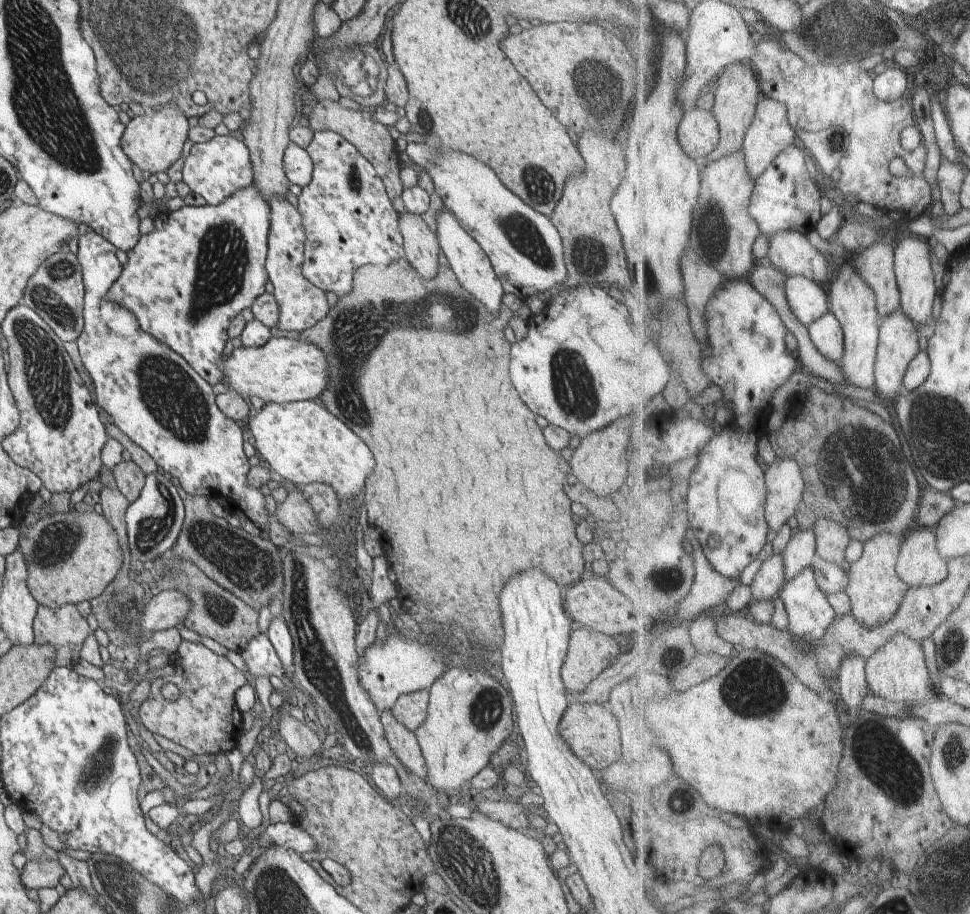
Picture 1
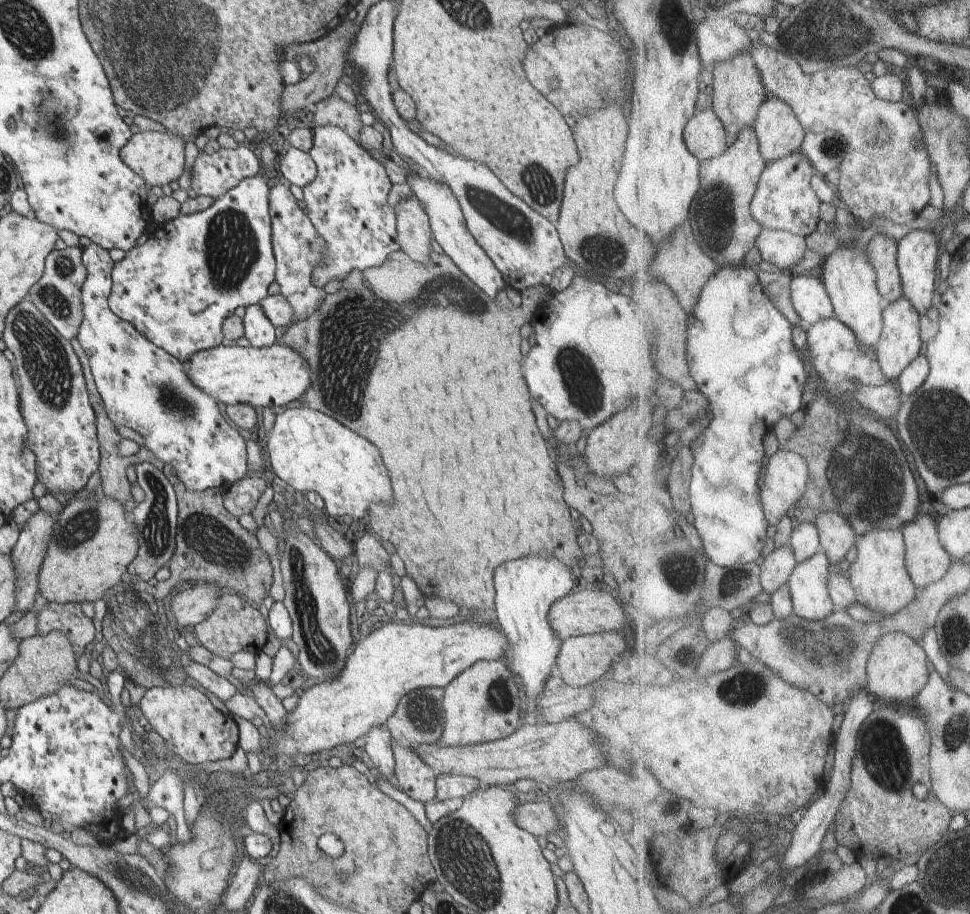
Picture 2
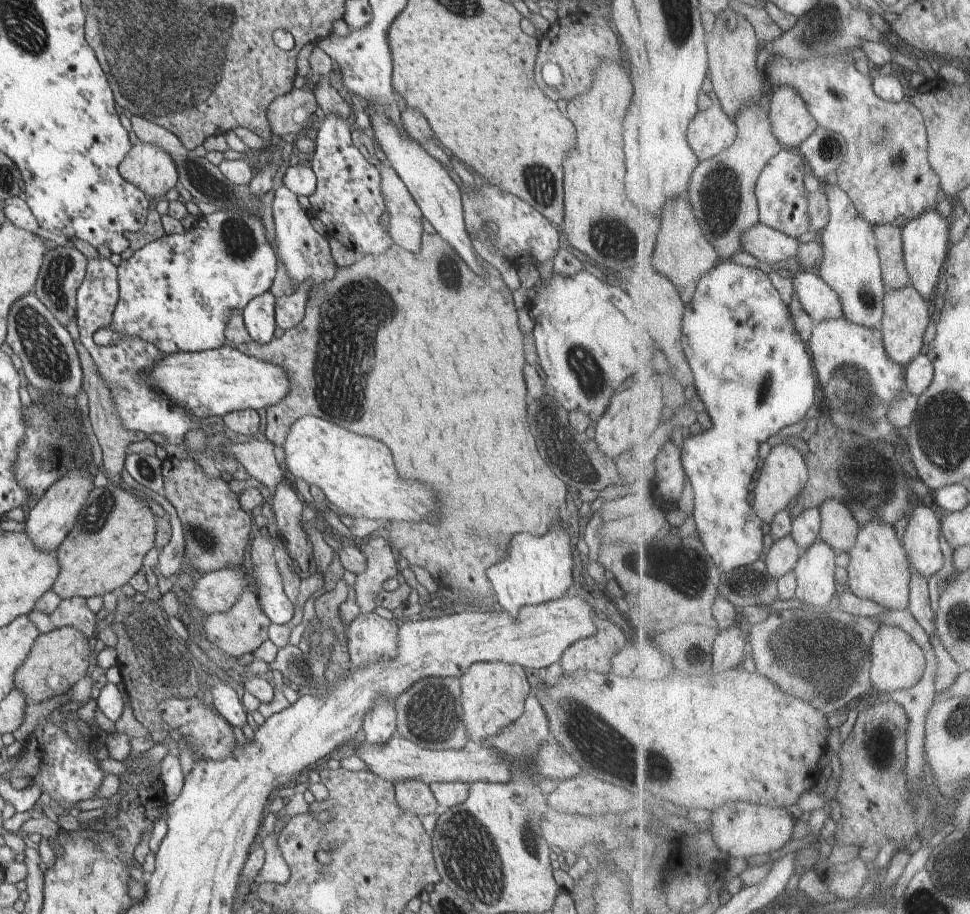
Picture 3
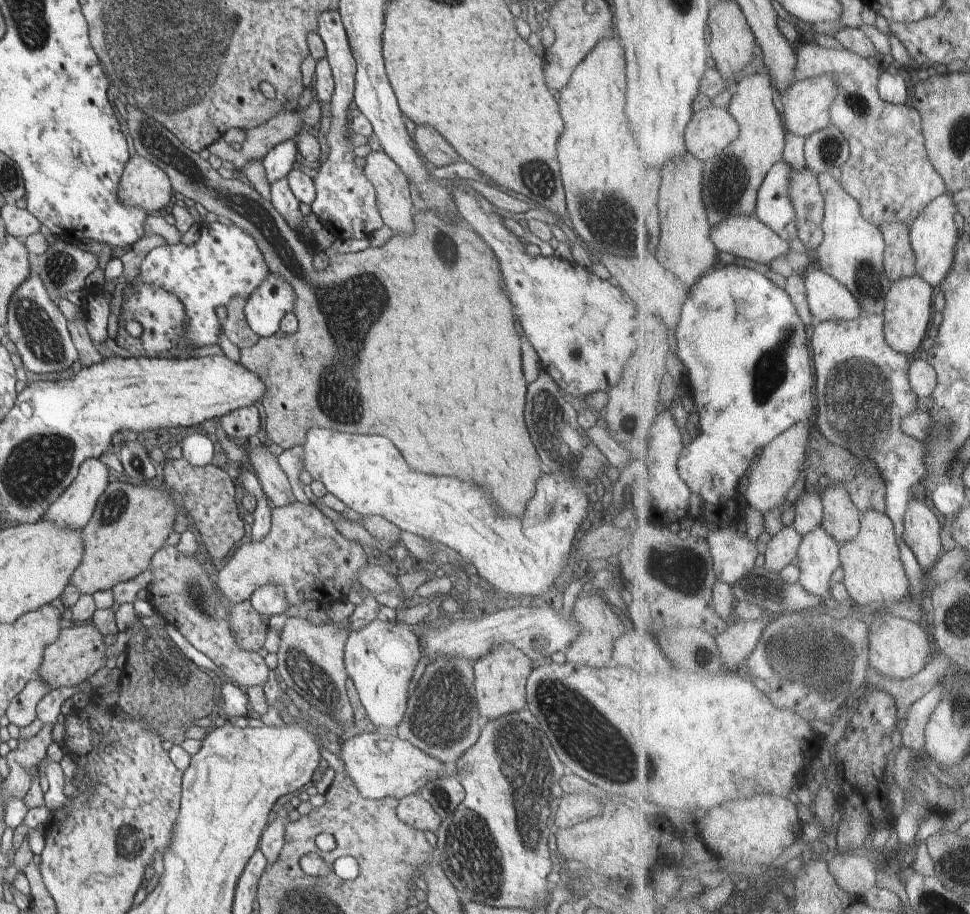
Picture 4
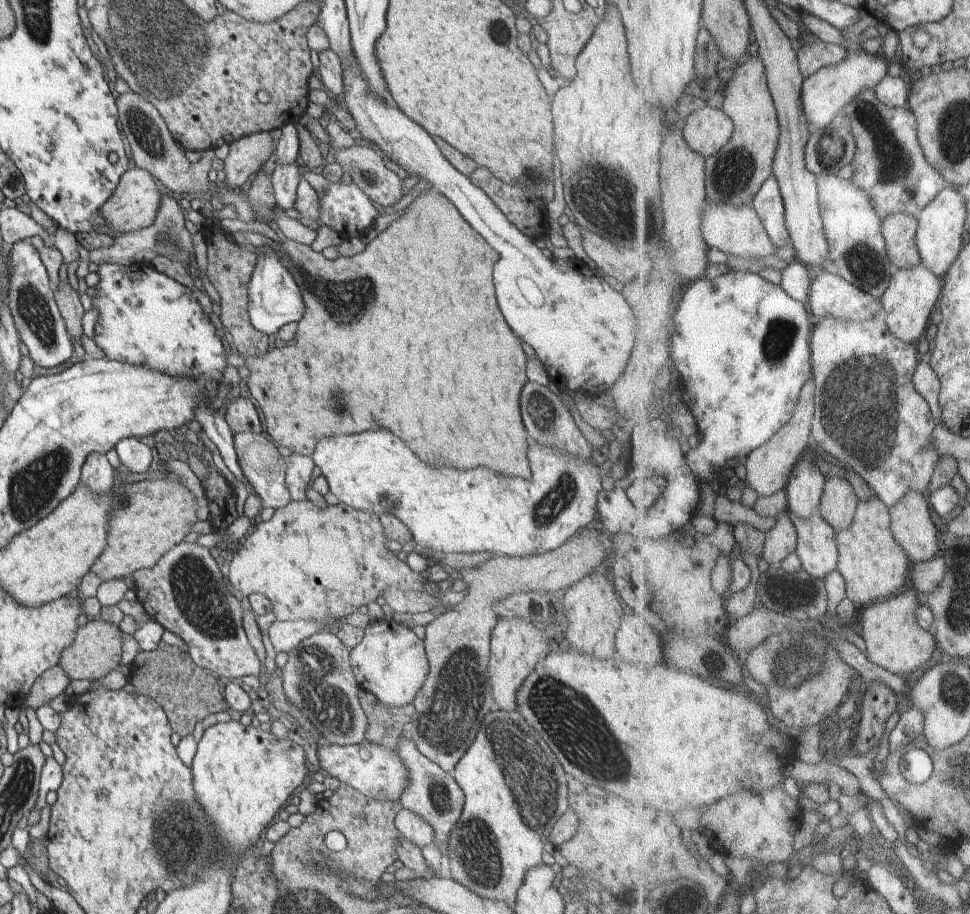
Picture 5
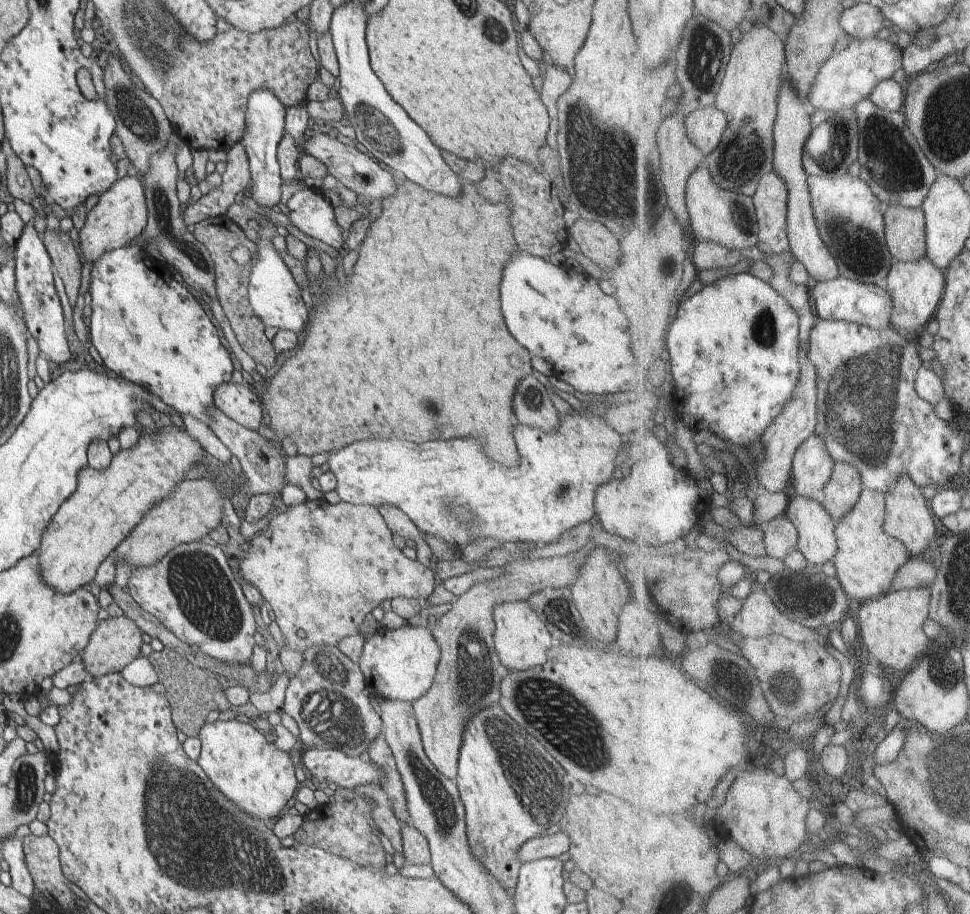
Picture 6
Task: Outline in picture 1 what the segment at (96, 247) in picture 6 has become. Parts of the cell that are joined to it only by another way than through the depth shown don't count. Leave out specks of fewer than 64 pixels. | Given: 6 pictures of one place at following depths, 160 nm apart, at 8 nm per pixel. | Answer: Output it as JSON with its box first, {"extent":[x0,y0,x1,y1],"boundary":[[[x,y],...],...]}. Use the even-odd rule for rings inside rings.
{"extent":[121,105,190,172],"boundary":[[[166,105],[162,109],[147,111],[145,116],[135,116],[125,128],[121,138],[121,147],[124,154],[140,167],[142,172],[167,172],[180,158],[182,146],[189,138],[190,124],[182,111]]]}

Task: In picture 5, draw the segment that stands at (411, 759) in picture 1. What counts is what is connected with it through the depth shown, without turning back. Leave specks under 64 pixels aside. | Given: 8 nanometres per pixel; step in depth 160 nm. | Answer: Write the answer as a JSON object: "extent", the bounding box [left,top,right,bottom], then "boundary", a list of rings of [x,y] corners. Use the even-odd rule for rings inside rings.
{"extent":[395,808,435,849],"boundary":[[[402,808],[395,817],[395,826],[403,839],[411,841],[422,849],[435,839],[434,828],[418,814]]]}

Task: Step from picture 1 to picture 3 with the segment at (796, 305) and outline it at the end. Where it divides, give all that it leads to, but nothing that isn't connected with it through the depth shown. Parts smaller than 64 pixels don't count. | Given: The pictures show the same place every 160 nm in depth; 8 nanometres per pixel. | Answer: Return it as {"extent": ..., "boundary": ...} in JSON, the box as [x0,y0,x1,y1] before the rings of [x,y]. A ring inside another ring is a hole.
{"extent":[795,270,847,324],"boundary":[[[804,270],[795,275],[795,284],[804,308],[819,324],[847,316],[840,292],[836,292],[822,275]]]}

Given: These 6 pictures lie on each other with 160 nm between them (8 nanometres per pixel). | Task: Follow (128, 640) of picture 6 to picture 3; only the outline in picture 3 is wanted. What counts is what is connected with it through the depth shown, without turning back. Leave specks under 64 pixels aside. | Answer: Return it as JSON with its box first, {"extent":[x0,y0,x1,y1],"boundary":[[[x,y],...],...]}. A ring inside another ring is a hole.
{"extent":[14,627,93,703],"boundary":[[[63,627],[34,640],[34,646],[22,666],[14,674],[14,689],[22,690],[30,703],[42,703],[68,693],[93,667],[93,641],[76,628]]]}

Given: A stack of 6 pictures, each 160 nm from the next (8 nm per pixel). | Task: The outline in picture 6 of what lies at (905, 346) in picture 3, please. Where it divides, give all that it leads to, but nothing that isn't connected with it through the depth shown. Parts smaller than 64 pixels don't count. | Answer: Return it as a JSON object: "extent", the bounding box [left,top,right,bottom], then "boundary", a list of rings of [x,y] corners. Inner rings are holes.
{"extent":[888,256,949,335],"boundary":[[[930,256],[912,262],[899,261],[894,266],[888,286],[889,292],[895,297],[893,320],[908,335],[913,329],[921,329],[926,322],[930,323],[937,317],[949,287],[947,274],[948,271],[938,267]]]}

